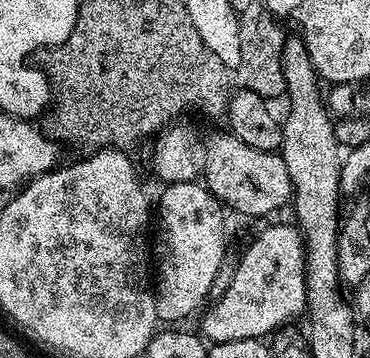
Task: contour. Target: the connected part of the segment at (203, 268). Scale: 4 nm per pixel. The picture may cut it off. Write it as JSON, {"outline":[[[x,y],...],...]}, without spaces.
{"outline":[[[177,182],[162,190],[159,200],[163,205],[157,208],[157,231],[153,236],[153,260],[157,265],[153,291],[155,319],[159,322],[183,320],[208,303],[213,278],[217,278],[221,258],[229,250],[223,233],[224,205],[208,188],[199,182]]]}

